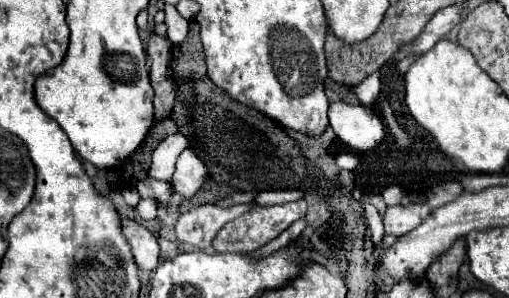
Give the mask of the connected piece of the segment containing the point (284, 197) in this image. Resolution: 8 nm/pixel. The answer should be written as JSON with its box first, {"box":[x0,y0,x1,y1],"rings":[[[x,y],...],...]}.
{"box":[255,190,304,205],"rings":[[[273,190],[263,191],[257,195],[255,203],[259,205],[277,205],[277,203],[289,203],[304,198],[304,193],[299,190]]]}

